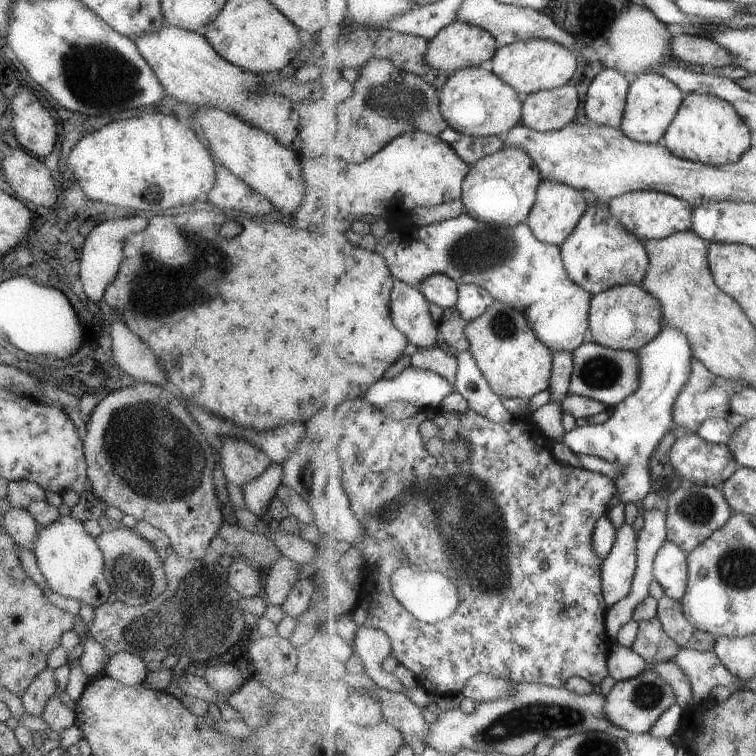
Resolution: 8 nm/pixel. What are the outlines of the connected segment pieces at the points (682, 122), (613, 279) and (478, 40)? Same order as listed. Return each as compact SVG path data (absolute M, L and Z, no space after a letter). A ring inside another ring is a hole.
M694 93L685 98L677 119L659 143L683 159L724 166L738 162L752 148L752 130L729 100L708 93Z
M600 199L596 206L589 210L578 223L577 230L561 246L566 268L586 290L596 296L617 286L642 284L652 266L647 243L639 239L611 209L612 200Z
M452 21L431 39L427 61L431 67L455 73L464 67L479 67L486 60L493 60L499 48L497 37L489 30L471 22Z

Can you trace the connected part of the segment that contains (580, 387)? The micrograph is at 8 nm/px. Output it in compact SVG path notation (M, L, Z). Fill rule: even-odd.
M591 339L575 350L571 394L590 397L617 407L641 387L641 356L636 351L613 349Z

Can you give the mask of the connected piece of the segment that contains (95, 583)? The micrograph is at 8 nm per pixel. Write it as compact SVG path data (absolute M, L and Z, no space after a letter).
M60 515L49 525L39 526L31 551L53 592L75 598L81 604L90 604L94 609L113 593L105 577L105 562L97 540L86 531L84 523L72 515Z

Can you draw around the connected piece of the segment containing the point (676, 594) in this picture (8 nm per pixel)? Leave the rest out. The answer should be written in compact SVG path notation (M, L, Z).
M668 540L658 553L655 573L657 580L664 585L666 594L682 601L689 590L689 553L678 543Z

